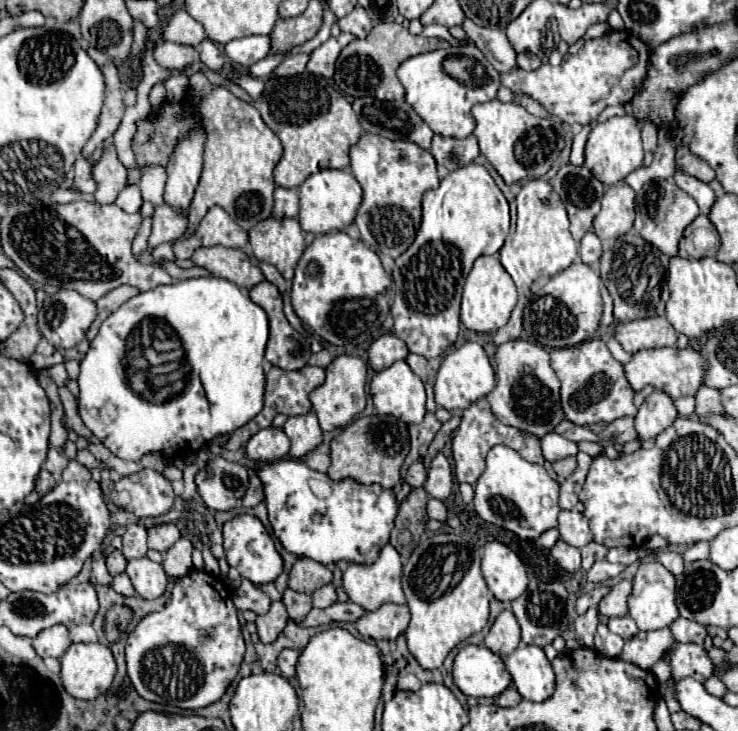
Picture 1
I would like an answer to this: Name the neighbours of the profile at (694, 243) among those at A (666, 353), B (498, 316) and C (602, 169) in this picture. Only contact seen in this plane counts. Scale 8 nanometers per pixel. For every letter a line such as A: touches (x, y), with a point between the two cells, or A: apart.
A: apart
B: apart
C: apart

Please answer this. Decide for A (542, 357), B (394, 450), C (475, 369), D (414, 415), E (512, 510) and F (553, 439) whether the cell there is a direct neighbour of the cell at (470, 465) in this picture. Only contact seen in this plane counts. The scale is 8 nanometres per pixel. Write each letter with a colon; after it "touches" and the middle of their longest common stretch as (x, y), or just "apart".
A: touches (498, 418)
B: apart
C: touches (473, 402)
D: apart
E: touches (510, 448)
F: touches (542, 451)

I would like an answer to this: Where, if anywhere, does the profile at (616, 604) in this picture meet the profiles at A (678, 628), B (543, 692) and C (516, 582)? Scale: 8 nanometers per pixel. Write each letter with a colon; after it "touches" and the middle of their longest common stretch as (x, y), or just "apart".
A: apart
B: apart
C: apart

